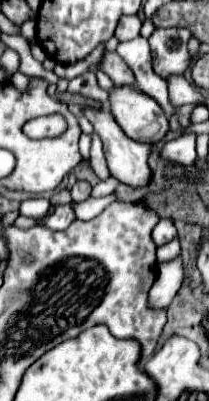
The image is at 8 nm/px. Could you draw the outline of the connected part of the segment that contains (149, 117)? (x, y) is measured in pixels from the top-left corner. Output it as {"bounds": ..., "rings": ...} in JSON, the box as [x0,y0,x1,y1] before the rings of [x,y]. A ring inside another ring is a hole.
{"bounds":[109,85,169,143],"rings":[[[133,85],[113,87],[109,93],[109,109],[119,127],[135,141],[155,143],[169,131],[169,121],[161,105]]]}

